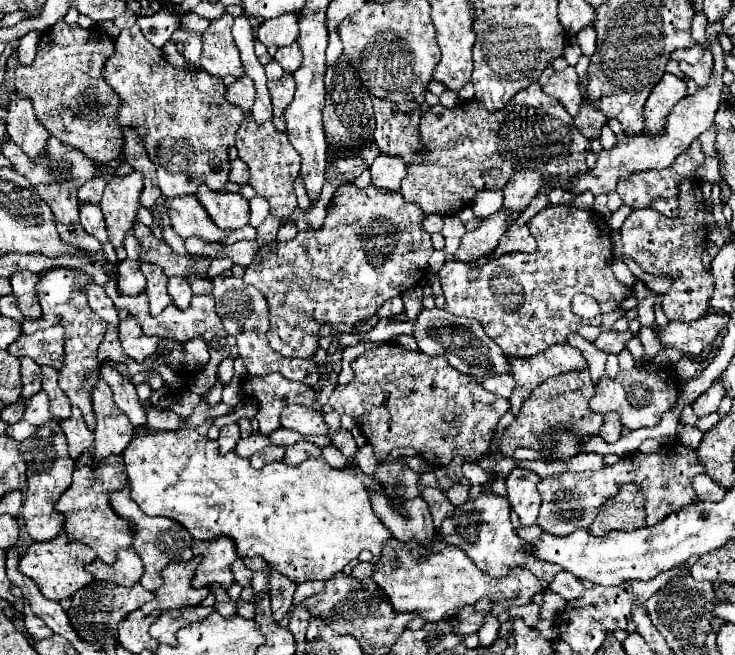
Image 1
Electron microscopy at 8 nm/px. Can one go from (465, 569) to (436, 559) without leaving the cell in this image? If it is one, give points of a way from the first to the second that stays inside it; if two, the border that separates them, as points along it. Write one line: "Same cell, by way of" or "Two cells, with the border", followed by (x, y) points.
Same cell, by way of (452, 564)

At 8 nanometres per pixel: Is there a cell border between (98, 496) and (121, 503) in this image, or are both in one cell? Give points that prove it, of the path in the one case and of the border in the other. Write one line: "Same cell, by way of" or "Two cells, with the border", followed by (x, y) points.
Two cells, with the border (129, 484), (123, 489), (110, 493), (109, 502), (116, 515), (127, 519), (133, 527), (131, 547)

